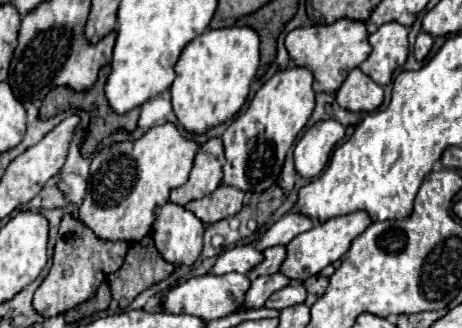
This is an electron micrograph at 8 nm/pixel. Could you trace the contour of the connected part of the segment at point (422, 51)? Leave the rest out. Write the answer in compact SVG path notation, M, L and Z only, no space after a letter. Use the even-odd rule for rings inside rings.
M421 32L421 34L417 36L417 40L415 40L415 58L421 62L421 60L429 54L431 46L433 46L433 38L431 38L431 34Z

